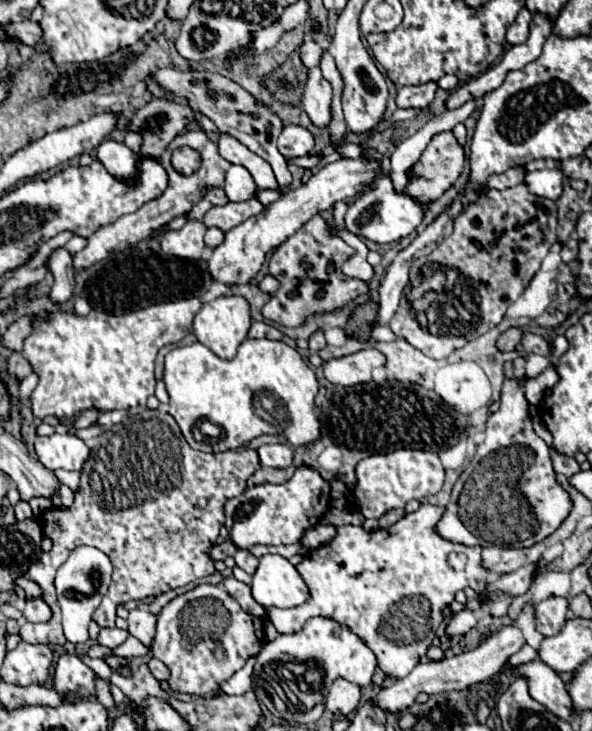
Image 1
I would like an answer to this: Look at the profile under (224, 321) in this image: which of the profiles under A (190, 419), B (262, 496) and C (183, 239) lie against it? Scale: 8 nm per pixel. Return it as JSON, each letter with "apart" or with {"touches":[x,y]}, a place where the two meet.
{"A":{"touches":[217,354]},"B":"apart","C":"apart"}

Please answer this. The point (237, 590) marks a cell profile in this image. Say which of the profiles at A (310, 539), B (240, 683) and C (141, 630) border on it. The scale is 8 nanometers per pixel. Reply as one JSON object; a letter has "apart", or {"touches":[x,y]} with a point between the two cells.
{"A":"apart","B":"apart","C":"apart"}

